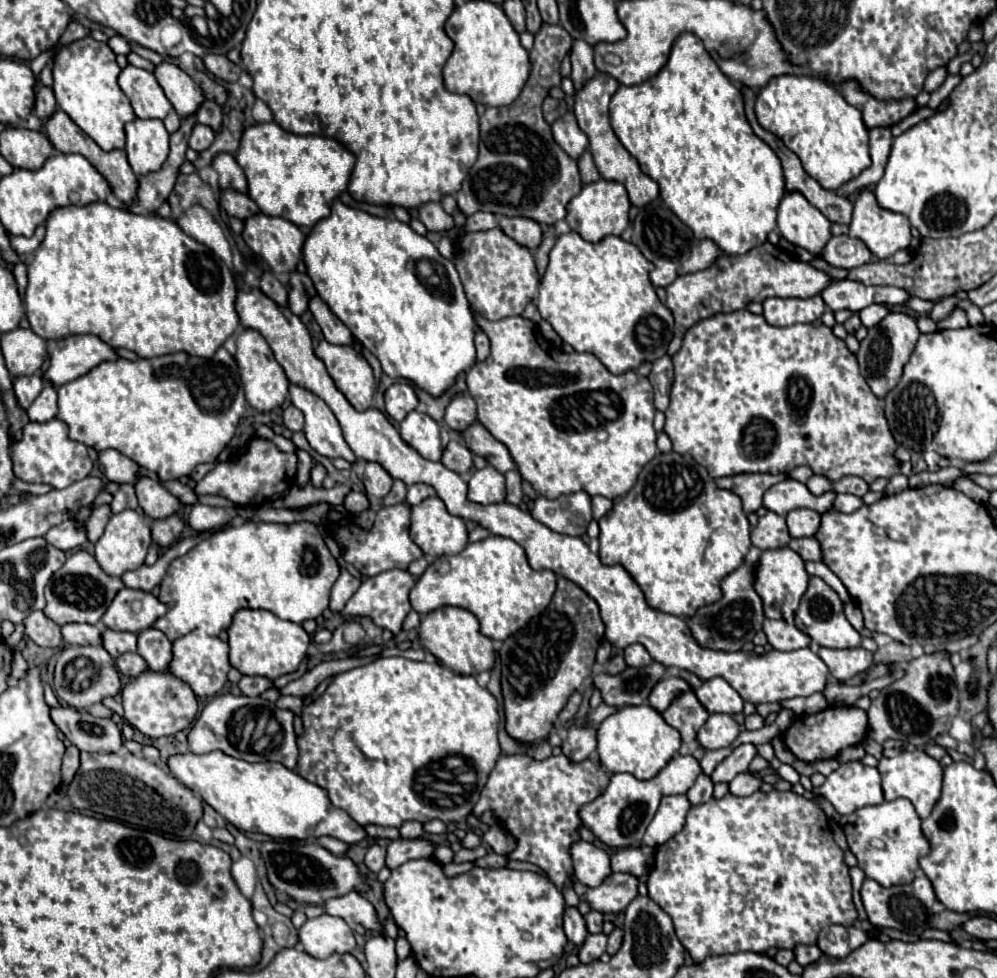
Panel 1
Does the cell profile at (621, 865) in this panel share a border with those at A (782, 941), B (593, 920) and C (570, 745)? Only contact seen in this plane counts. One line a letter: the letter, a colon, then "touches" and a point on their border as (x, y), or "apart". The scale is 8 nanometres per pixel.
A: touches (653, 860)
B: apart
C: apart

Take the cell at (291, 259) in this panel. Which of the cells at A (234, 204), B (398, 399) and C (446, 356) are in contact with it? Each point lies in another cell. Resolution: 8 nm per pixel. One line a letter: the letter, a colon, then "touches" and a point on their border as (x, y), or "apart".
A: touches (252, 216)
B: apart
C: touches (302, 247)

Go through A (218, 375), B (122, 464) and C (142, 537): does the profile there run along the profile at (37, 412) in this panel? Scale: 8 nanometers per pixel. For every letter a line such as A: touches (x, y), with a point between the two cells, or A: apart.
A: touches (57, 401)
B: apart
C: apart

